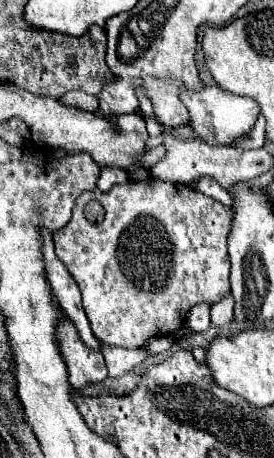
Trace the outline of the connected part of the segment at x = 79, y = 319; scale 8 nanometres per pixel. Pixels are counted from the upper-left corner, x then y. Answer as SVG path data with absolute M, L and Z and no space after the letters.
M43 233L43 259L45 259L45 273L53 291L53 297L57 299L57 303L61 305L61 309L67 313L67 317L75 323L81 339L85 341L85 345L93 347L93 349L101 349L101 343L95 339L87 315L83 311L81 305L81 291L75 283L75 279L71 277L71 273L65 269L65 265L57 259L55 251L53 251L53 239L49 233Z

